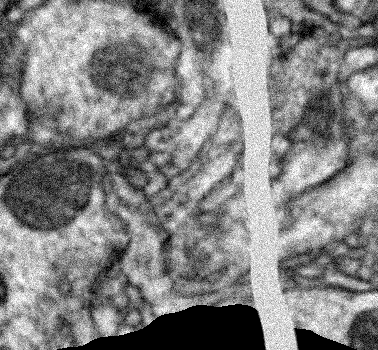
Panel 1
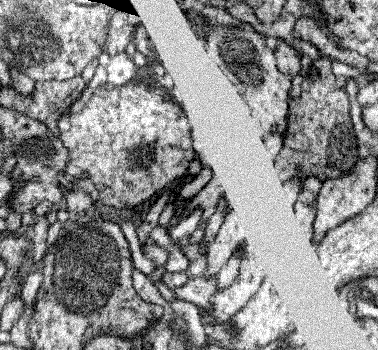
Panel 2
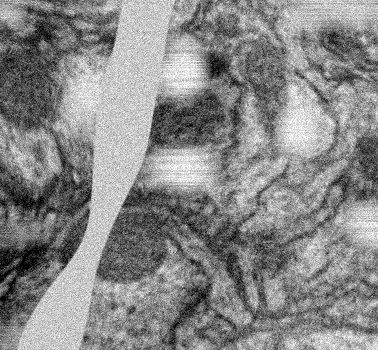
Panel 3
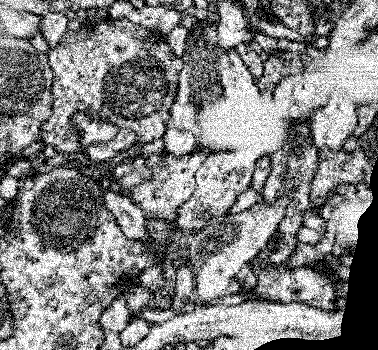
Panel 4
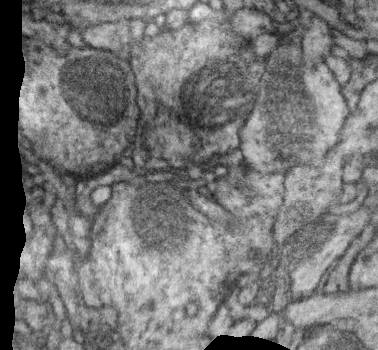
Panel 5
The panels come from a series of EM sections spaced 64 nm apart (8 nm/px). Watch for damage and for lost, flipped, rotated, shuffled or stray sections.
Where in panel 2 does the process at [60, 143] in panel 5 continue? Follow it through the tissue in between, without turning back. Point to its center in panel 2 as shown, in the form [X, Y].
[43, 157]

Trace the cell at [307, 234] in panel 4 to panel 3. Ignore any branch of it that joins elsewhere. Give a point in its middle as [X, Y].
[374, 275]

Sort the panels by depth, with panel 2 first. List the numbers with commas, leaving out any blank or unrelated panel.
2, 1, 3, 4, 5

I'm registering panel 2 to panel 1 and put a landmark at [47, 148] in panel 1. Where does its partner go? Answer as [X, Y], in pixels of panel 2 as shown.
[82, 217]

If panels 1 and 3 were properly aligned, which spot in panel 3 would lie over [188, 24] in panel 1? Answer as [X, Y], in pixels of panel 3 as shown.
[244, 66]

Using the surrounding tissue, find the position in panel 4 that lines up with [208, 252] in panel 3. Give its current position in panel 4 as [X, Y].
[145, 233]

